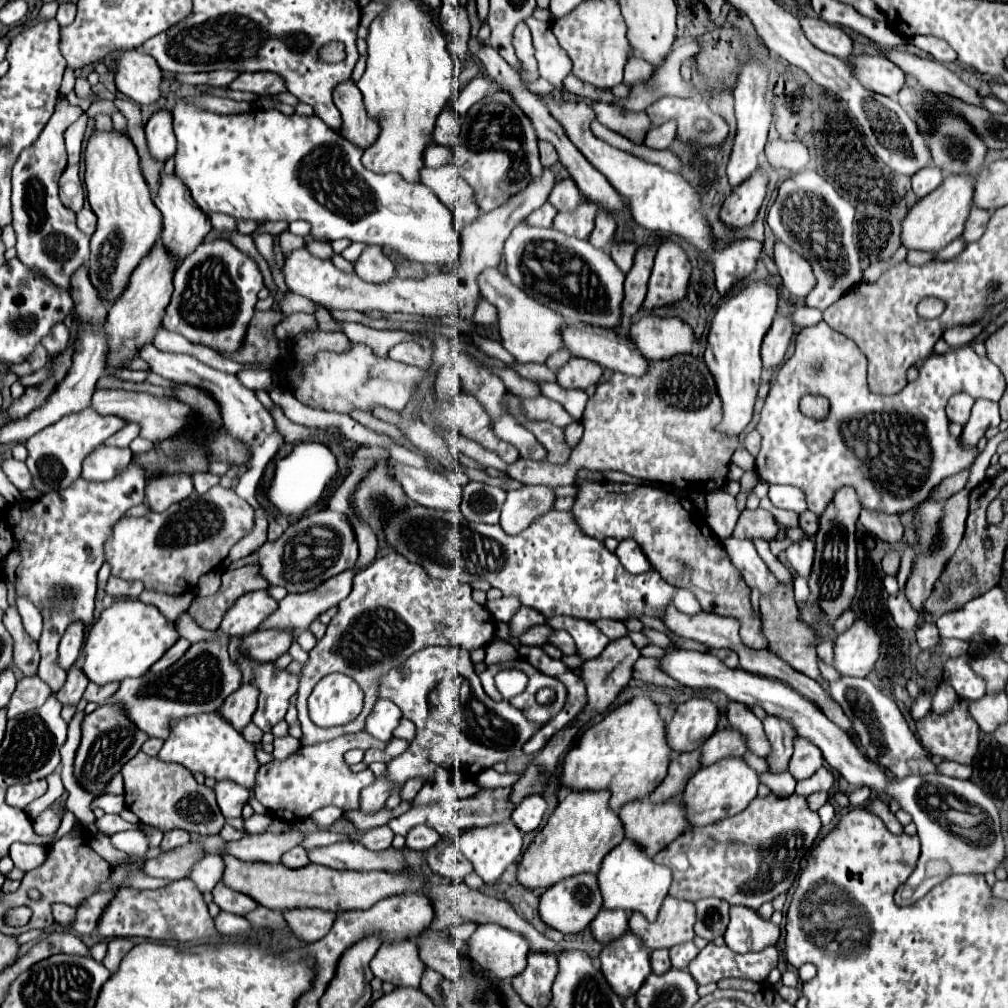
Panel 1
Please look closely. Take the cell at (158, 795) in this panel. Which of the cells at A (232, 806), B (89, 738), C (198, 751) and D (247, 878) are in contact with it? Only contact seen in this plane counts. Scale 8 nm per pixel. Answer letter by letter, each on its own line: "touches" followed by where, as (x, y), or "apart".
A: touches (218, 804)
B: touches (129, 760)
C: touches (176, 762)
D: apart

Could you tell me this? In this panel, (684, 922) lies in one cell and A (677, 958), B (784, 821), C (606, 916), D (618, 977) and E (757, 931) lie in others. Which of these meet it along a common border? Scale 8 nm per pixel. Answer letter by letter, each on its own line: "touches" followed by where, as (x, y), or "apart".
A: touches (680, 943)
B: touches (681, 899)
C: touches (627, 921)
D: touches (639, 940)
E: apart

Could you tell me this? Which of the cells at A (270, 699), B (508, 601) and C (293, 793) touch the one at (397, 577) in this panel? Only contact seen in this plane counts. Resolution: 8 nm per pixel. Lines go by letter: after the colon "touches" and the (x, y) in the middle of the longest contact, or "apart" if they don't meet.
A: touches (298, 684)
B: touches (490, 614)
C: touches (333, 738)

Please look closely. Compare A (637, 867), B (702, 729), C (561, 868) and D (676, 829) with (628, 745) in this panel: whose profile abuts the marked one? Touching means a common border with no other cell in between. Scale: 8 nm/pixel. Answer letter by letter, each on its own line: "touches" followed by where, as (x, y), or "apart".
A: apart
B: touches (665, 739)
C: touches (599, 789)
D: touches (631, 800)

